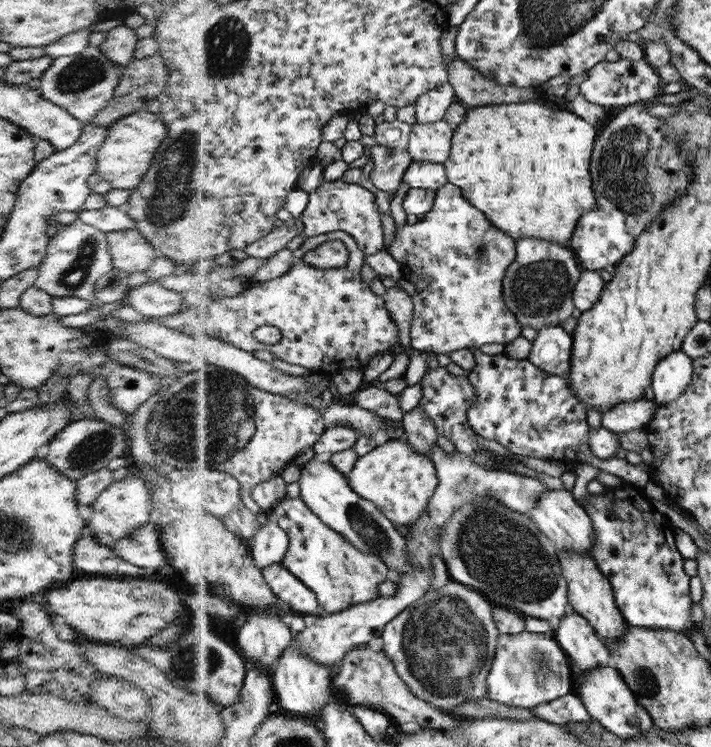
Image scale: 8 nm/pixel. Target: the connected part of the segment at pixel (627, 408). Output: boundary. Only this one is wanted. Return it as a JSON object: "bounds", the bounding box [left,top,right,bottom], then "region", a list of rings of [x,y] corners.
{"bounds":[601,399,657,433],"region":[[[632,399],[631,402],[620,402],[603,412],[601,427],[610,432],[621,433],[634,429],[644,429],[653,418],[657,404],[652,399]]]}

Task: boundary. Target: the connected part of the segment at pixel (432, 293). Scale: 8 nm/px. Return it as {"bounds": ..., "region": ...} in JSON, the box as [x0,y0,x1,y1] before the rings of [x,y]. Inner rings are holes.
{"bounds":[391,182,523,355],"region":[[[450,182],[444,184],[444,188],[440,188],[440,190],[437,191],[435,207],[425,216],[425,218],[421,221],[418,220],[415,224],[406,223],[402,229],[397,229],[394,243],[392,243],[391,253],[403,266],[402,283],[405,283],[406,285],[413,284],[416,290],[418,290],[418,295],[414,296],[416,314],[414,317],[414,324],[412,325],[413,349],[425,351],[426,353],[432,352],[435,354],[450,355],[452,352],[464,348],[474,349],[485,344],[508,345],[514,340],[519,339],[523,328],[520,327],[520,320],[518,320],[518,317],[508,309],[503,296],[504,276],[507,276],[508,268],[516,259],[516,240],[508,235],[507,232],[502,231],[500,227],[496,227],[496,224],[492,224],[484,212],[477,209],[471,201],[468,201],[463,196],[462,189],[458,185]]]}

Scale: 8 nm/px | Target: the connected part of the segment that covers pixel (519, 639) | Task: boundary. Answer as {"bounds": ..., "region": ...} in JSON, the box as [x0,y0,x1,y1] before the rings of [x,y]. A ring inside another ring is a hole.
{"bounds":[488,633,578,709],"region":[[[500,633],[491,672],[488,675],[488,692],[492,700],[531,709],[565,694],[576,694],[577,691],[578,680],[576,673],[572,671],[572,661],[564,652],[564,648],[560,647],[554,633]]]}

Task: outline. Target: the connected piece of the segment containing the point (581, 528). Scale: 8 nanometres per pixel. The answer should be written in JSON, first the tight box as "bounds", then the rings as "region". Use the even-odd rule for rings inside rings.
{"bounds":[527,490,596,554],"region":[[[547,490],[536,501],[536,507],[527,515],[539,526],[550,540],[554,541],[558,551],[574,551],[592,554],[592,545],[596,543],[596,534],[591,517],[579,501],[574,499],[572,492],[564,490]]]}

